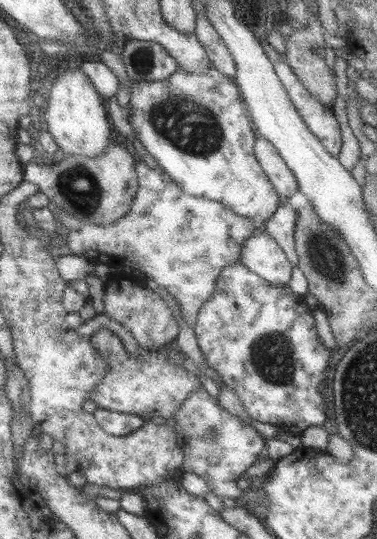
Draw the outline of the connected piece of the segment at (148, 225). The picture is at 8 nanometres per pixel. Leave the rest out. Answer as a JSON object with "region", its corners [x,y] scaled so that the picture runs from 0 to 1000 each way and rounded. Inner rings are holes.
{"region":[[[371,299],[361,308],[371,330],[371,349],[363,353],[353,386],[313,412],[279,417],[231,414],[188,401],[162,382],[138,382],[159,414],[186,429],[178,449],[194,471],[225,475],[255,490],[334,492],[371,501],[395,518],[438,532],[464,551],[480,575],[480,588],[517,609],[528,579],[538,571],[538,564],[576,540],[578,519],[589,514],[594,499],[639,482],[639,466],[645,466],[650,447],[687,427],[687,421],[671,406],[618,395],[581,373],[517,365],[485,354],[432,312],[406,314],[385,299]]]}

